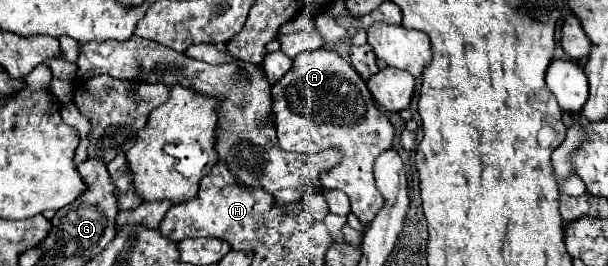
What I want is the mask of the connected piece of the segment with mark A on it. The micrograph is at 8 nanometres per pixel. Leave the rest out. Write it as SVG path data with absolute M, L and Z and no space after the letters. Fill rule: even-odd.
M316 49L294 59L292 69L272 87L272 111L276 113L278 145L286 151L318 153L334 147L342 153L342 161L322 173L324 189L340 189L350 197L352 213L360 223L370 223L382 209L384 199L374 183L372 167L376 157L392 147L394 127L378 111L366 81L332 49Z

